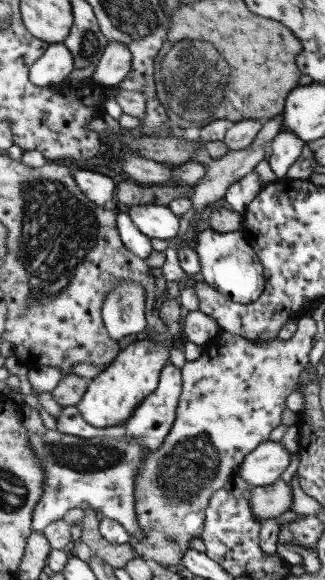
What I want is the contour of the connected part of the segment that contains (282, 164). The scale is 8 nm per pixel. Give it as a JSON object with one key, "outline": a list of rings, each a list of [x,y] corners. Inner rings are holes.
{"outline":[[[280,131],[269,143],[272,149],[268,157],[268,166],[277,177],[284,177],[288,169],[300,156],[304,143],[292,133]]]}

